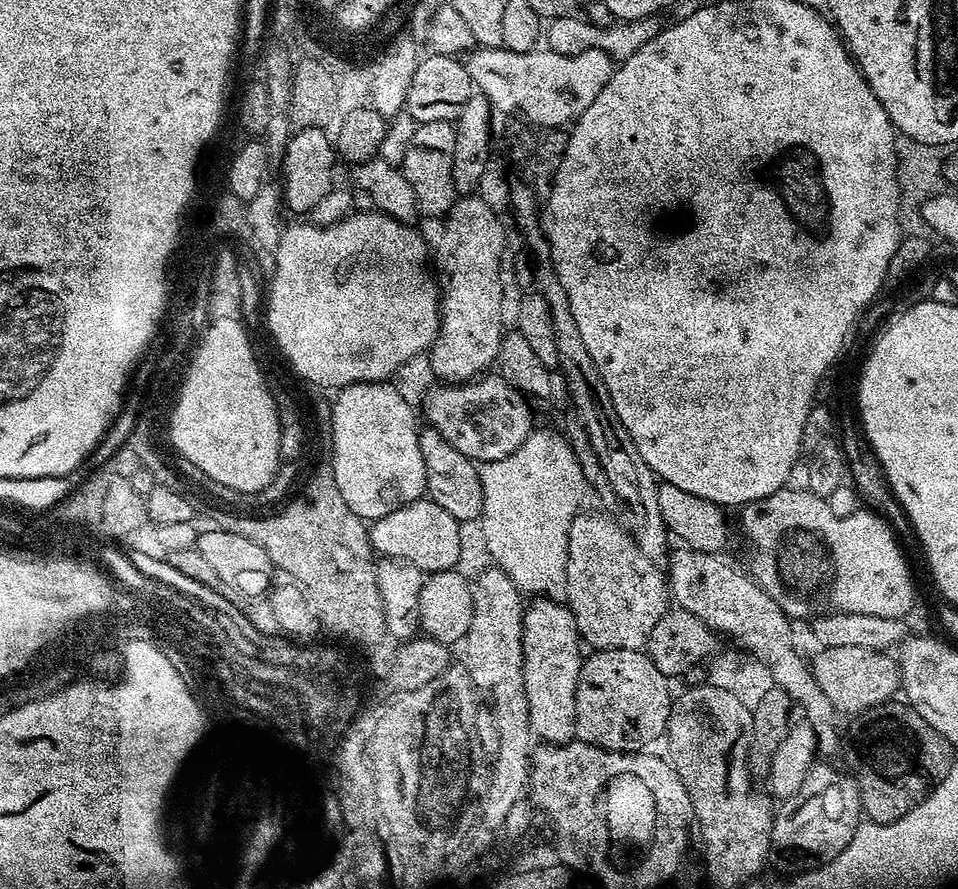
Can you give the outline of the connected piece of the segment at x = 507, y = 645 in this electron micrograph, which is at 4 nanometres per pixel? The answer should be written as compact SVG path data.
M488 566L471 587L473 617L458 650L472 683L481 693L492 695L490 707L498 722L498 754L492 761L493 782L487 796L487 811L484 811L487 827L496 834L503 829L506 814L514 802L525 795L534 747L530 710L522 682L522 622L526 604L512 579L495 566Z

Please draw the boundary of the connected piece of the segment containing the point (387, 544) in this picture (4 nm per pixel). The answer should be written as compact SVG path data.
M421 498L371 521L370 539L381 557L405 560L421 573L431 574L455 569L460 564L460 528L461 521L456 520L454 514L442 510L433 500Z

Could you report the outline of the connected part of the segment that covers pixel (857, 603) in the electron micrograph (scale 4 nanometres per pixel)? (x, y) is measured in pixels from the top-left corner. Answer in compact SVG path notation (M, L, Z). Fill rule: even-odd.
M792 486L780 488L765 500L743 505L741 512L744 513L740 516L740 528L752 543L751 575L789 618L812 618L830 612L868 614L895 620L907 617L916 600L912 572L900 553L897 533L883 516L872 510L835 516L825 497L815 496L807 490L795 492Z

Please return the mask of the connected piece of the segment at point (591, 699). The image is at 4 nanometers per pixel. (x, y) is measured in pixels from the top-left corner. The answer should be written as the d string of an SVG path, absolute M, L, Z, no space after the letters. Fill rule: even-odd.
M601 648L591 653L592 657L585 659L580 665L580 677L578 678L578 690L576 691L576 723L579 735L583 737L587 743L596 745L597 748L607 748L609 752L638 752L649 747L651 740L656 740L665 735L668 730L668 719L670 718L670 710L672 709L672 701L674 692L668 689L670 684L669 677L662 674L662 670L658 670L658 666L654 666L654 662L649 658L647 651L637 650L634 648Z

